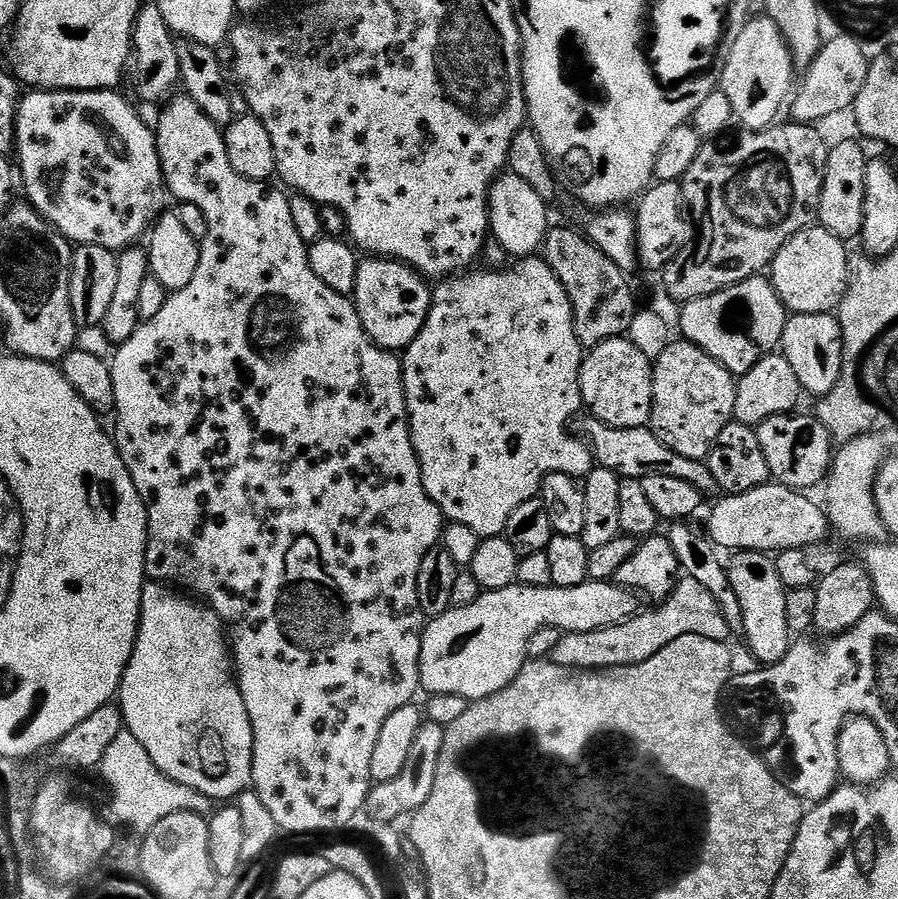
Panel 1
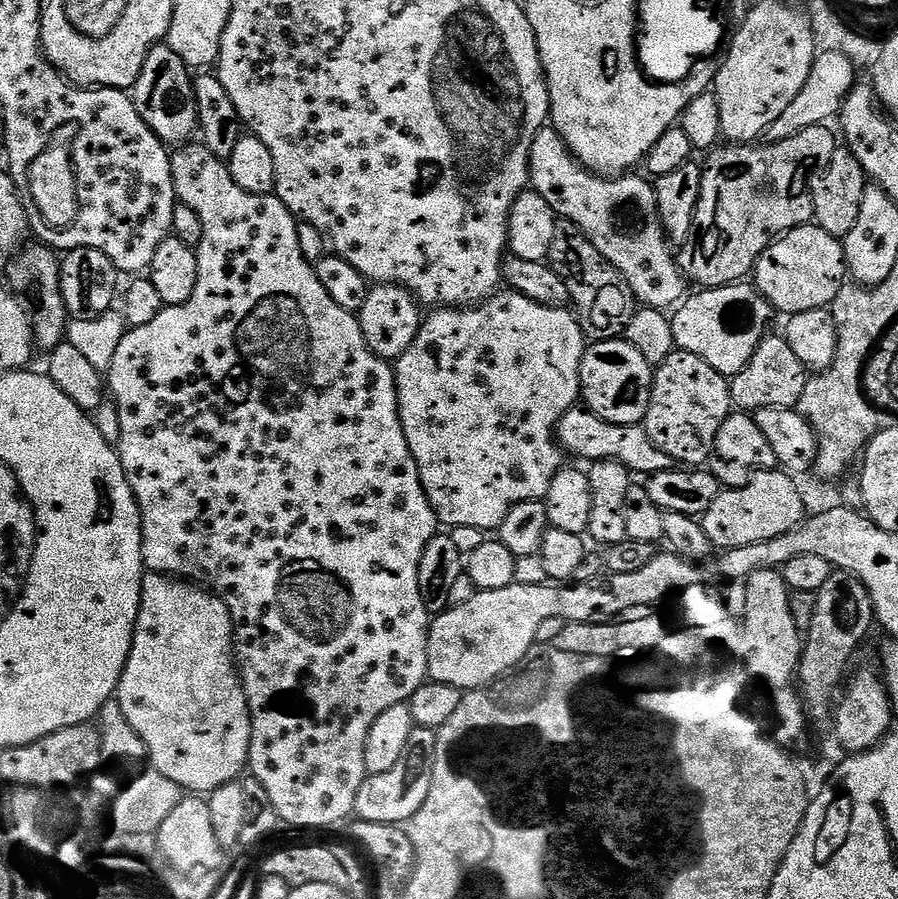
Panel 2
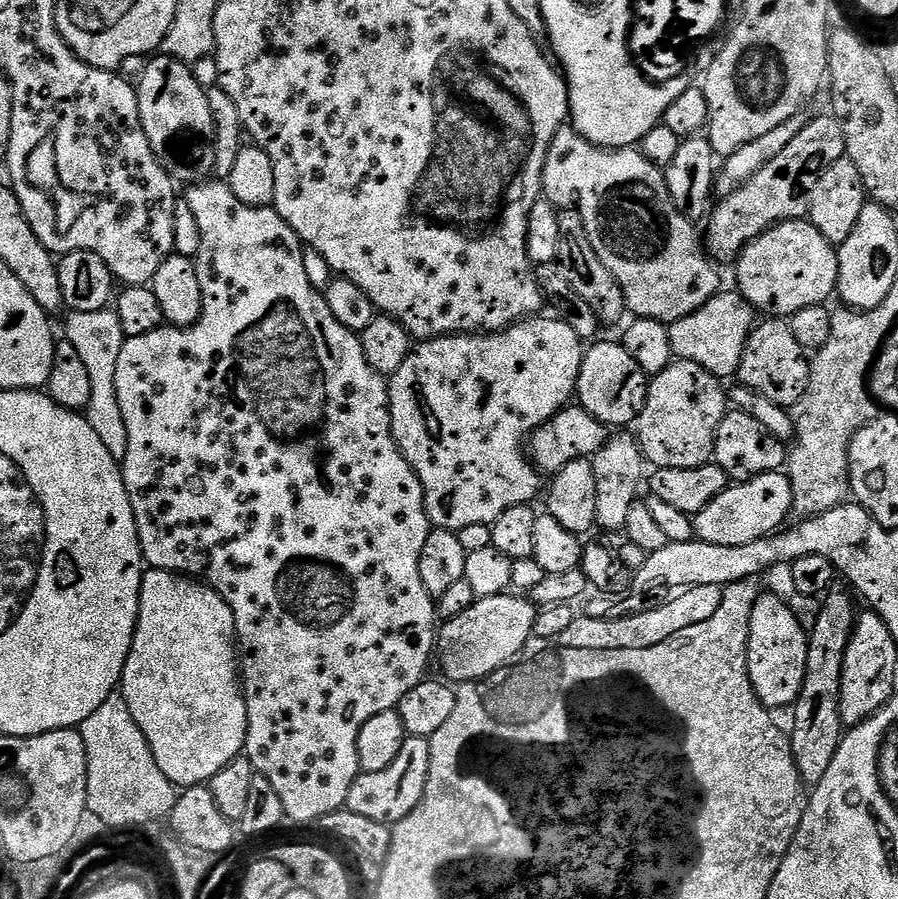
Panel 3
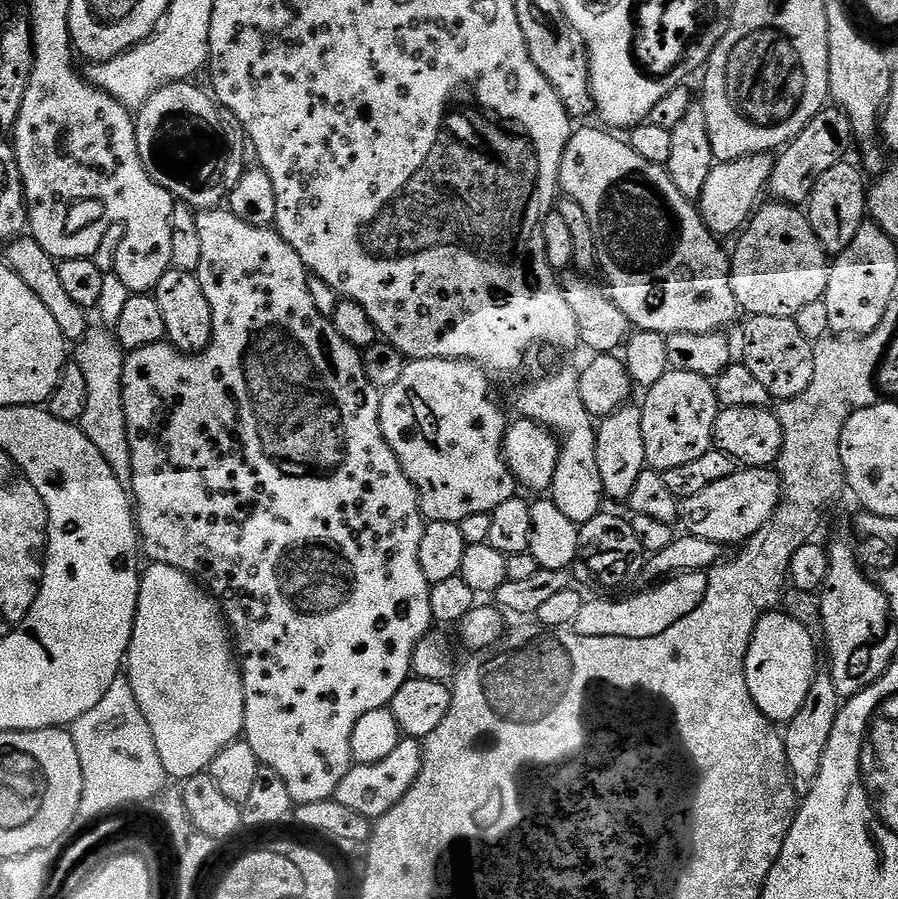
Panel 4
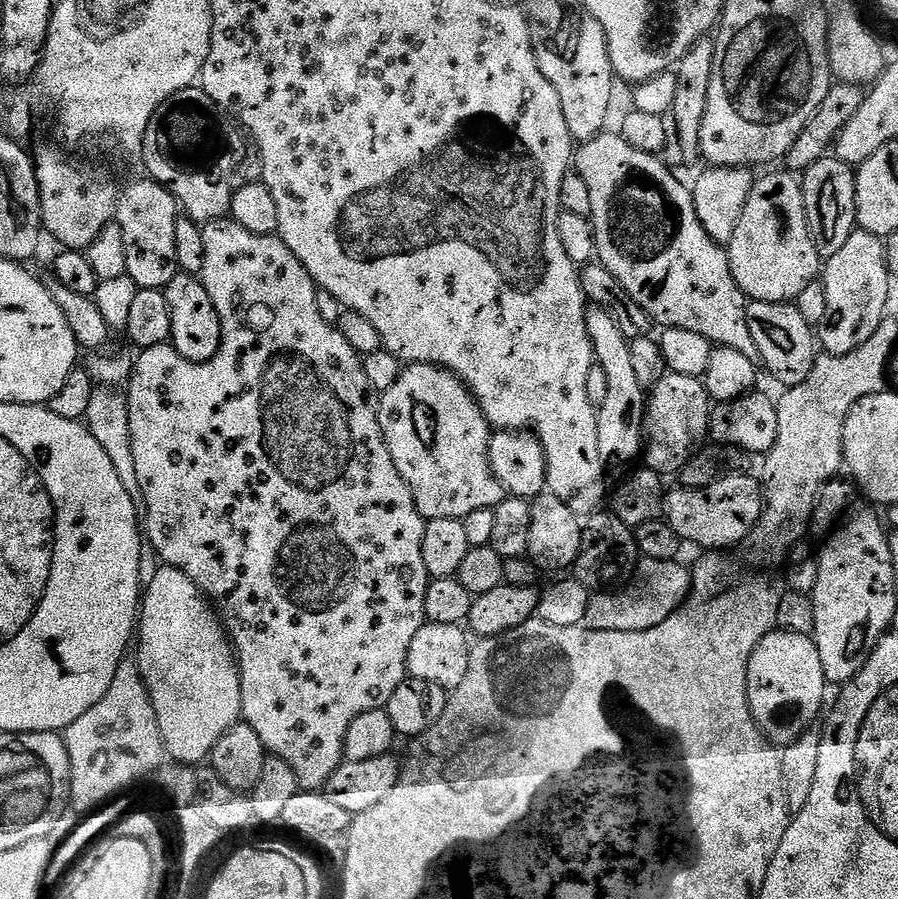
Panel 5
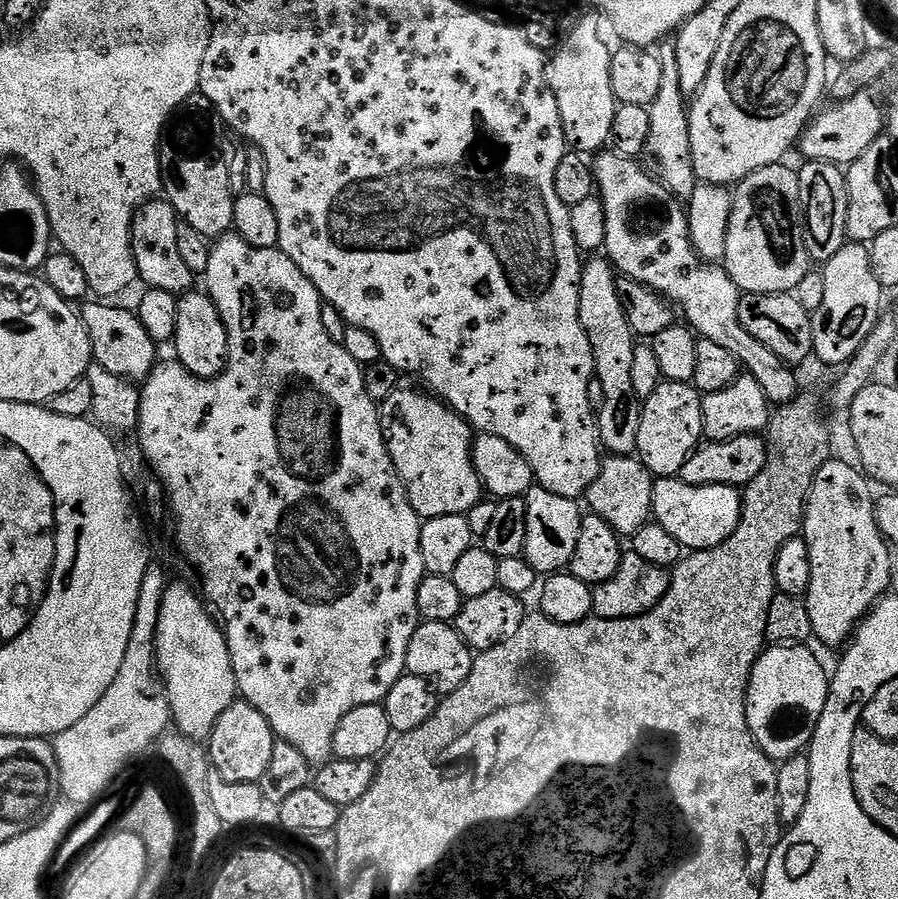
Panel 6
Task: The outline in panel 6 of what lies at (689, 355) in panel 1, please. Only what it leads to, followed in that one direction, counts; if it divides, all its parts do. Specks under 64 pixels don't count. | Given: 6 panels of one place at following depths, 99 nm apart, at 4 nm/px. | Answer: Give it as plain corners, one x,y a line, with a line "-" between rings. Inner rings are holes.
662,382
643,401
635,455
653,477
679,477
686,458
703,440
704,396
692,384

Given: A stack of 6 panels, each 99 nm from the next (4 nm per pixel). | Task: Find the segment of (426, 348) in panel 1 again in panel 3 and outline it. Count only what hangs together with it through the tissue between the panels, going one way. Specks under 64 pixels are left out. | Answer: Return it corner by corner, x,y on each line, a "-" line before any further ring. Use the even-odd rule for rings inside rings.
537,314
531,318
518,320
509,328
501,328
498,332
487,334
453,334
451,336
437,336
435,340
417,343
409,352
406,362
398,366
396,373
388,380
388,413
392,419
392,436
400,452
410,462
420,479
424,491
424,509
428,515
428,523
433,529
445,528
448,532
458,533
466,526
479,524
492,525
510,506
532,504
535,496
540,492
541,473
536,471
526,451
526,441
538,426
542,426
560,409
569,407
570,401
576,396
576,383
580,367
584,361
585,345
570,330
568,321
563,318
557,320
543,320
543,315

